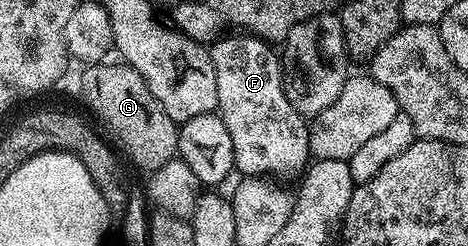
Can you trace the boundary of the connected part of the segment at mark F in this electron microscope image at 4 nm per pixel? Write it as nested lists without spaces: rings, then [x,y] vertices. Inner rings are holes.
[[[231,32],[216,38],[209,49],[213,72],[217,72],[217,113],[229,128],[229,140],[233,140],[235,169],[243,176],[298,175],[311,158],[311,128],[285,96],[281,58],[271,51],[272,43],[250,32]]]

